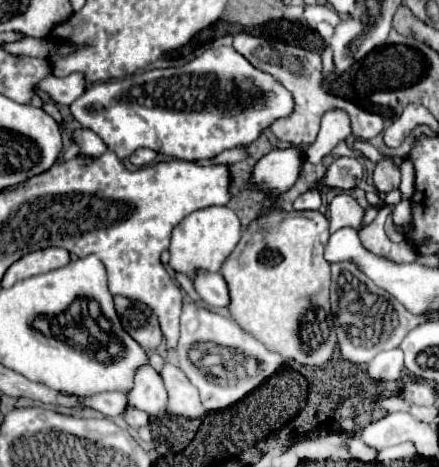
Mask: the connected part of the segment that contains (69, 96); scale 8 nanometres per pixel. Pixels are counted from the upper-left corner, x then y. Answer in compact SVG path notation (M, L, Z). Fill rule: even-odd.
M75 73L61 79L47 75L37 83L37 89L45 91L59 105L71 105L85 91L85 83L83 83L83 75L75 75Z

